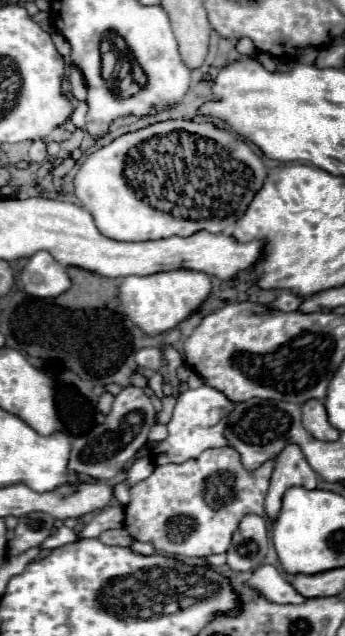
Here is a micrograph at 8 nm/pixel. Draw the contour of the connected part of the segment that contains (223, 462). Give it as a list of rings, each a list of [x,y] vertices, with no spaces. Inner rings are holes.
[[[220,447],[220,449],[208,449],[198,459],[190,459],[180,465],[158,465],[154,473],[136,483],[130,489],[130,503],[126,505],[126,521],[124,527],[130,531],[130,535],[136,541],[150,541],[160,553],[166,555],[184,555],[184,557],[210,557],[214,553],[226,553],[232,541],[234,531],[238,529],[238,523],[246,515],[260,515],[266,517],[264,511],[264,499],[270,485],[270,475],[274,469],[276,459],[268,459],[258,469],[246,469],[242,465],[240,453],[234,447]],[[214,491],[216,509],[210,505],[206,495]]]

